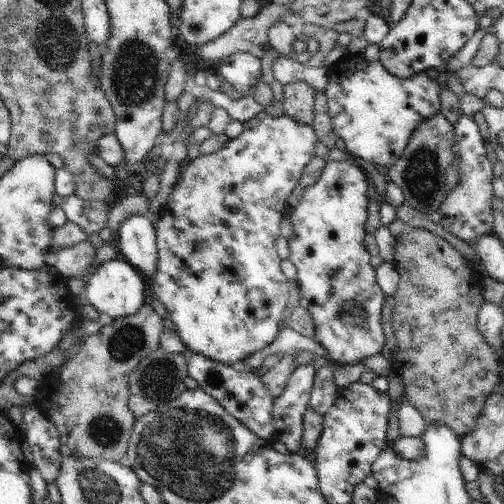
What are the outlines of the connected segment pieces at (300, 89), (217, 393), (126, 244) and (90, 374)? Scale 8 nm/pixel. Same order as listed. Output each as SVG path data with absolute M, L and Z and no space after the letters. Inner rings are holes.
M294 81L284 88L283 105L287 115L303 125L310 125L315 111L315 90L309 82Z
M189 354L187 359L187 376L198 382L198 386L207 392L222 408L226 409L241 425L246 426L257 437L271 442L275 435L272 416L275 398L262 382L261 371L244 370L238 366L227 365L217 360L205 357L203 354Z
M129 216L121 222L114 241L122 256L136 267L149 282L156 272L159 259L155 226L146 216Z
M146 301L132 316L107 321L79 351L73 351L60 368L42 380L35 402L57 427L62 457L76 455L115 463L126 460L136 419L127 403L128 376L143 358L158 350L164 329L163 318Z

